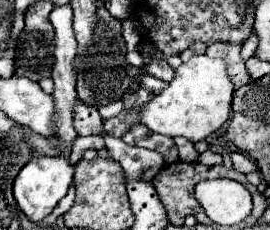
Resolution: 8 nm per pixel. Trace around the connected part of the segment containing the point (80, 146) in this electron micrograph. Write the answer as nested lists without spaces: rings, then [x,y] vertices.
[[[79,137],[79,139],[75,141],[75,145],[73,145],[71,155],[69,155],[69,163],[71,163],[71,165],[77,165],[87,149],[97,149],[97,151],[99,151],[99,149],[103,149],[103,147],[105,147],[103,137]]]

